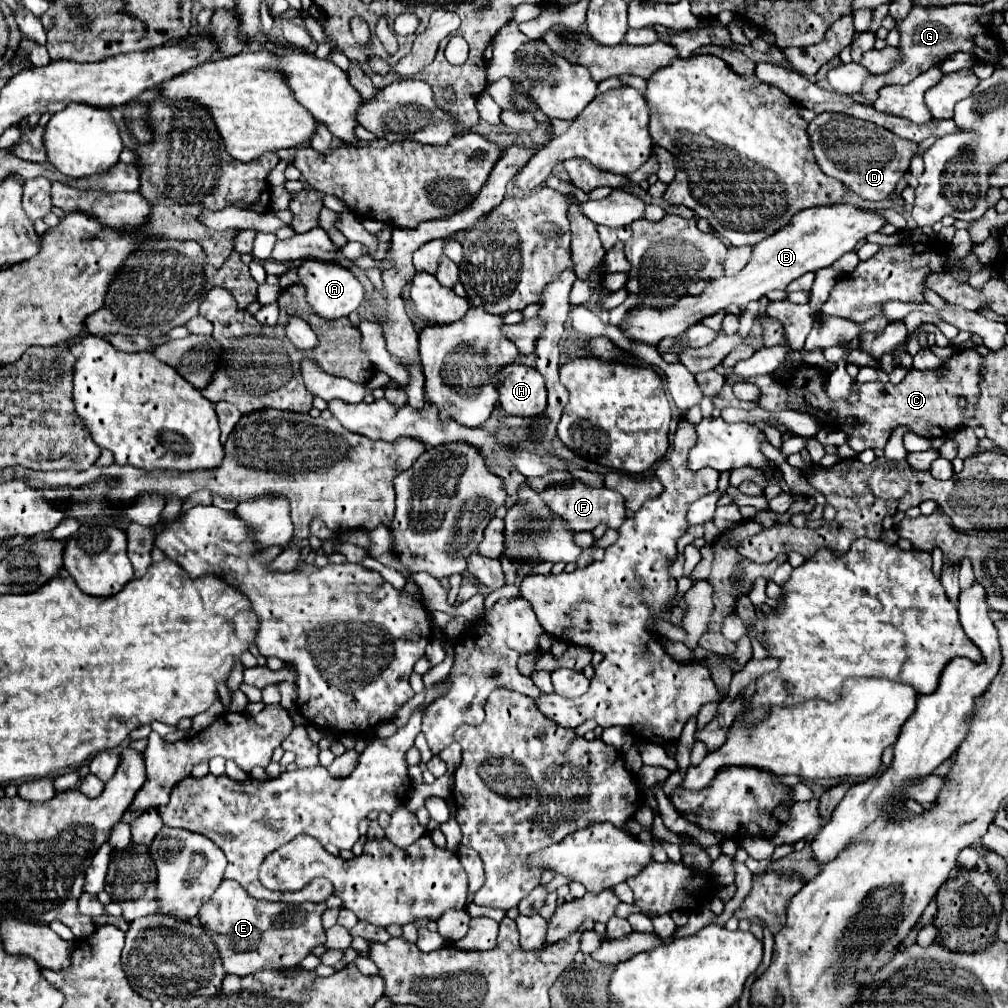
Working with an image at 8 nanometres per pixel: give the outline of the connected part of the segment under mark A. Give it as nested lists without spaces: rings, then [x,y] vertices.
[[[317,259],[303,261],[297,269],[297,275],[301,279],[301,285],[305,285],[307,289],[309,305],[313,307],[315,313],[319,313],[319,317],[325,317],[327,321],[347,317],[363,301],[363,295],[365,295],[363,285],[349,269],[345,269],[339,263],[327,263],[327,261],[317,261]]]

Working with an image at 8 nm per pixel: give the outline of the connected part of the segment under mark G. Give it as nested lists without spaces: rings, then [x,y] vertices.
[[[949,5],[943,9],[935,7],[913,7],[907,19],[897,23],[897,29],[901,31],[901,43],[899,47],[903,49],[903,61],[891,69],[891,73],[883,75],[873,75],[867,85],[863,85],[863,95],[873,103],[877,97],[879,87],[883,85],[893,85],[893,83],[909,83],[913,81],[919,73],[927,71],[929,67],[939,65],[943,59],[947,59],[953,53],[969,53],[977,61],[985,61],[995,65],[1003,55],[1005,55],[1005,43],[997,37],[991,35],[991,29],[979,21],[981,15],[985,15],[987,9],[981,5]]]

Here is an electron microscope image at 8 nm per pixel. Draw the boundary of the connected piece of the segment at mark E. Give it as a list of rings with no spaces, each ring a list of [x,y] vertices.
[[[223,881],[213,897],[203,905],[203,911],[199,911],[199,921],[205,925],[207,933],[211,933],[211,939],[215,941],[221,957],[223,967],[227,973],[245,977],[261,969],[271,967],[291,967],[299,965],[311,949],[325,943],[325,929],[321,925],[321,913],[325,911],[323,903],[301,903],[301,905],[287,905],[287,903],[271,903],[271,901],[259,901],[247,895],[243,887],[237,881]]]

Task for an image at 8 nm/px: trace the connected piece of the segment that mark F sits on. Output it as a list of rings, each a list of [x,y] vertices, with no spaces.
[[[575,479],[569,487],[543,491],[541,497],[551,507],[553,513],[557,513],[559,517],[563,517],[569,523],[569,527],[575,533],[593,531],[599,523],[607,523],[611,529],[619,529],[619,525],[623,525],[623,521],[625,521],[625,503],[623,503],[621,493],[615,493],[605,487],[595,489],[595,487],[589,487],[589,485]]]

